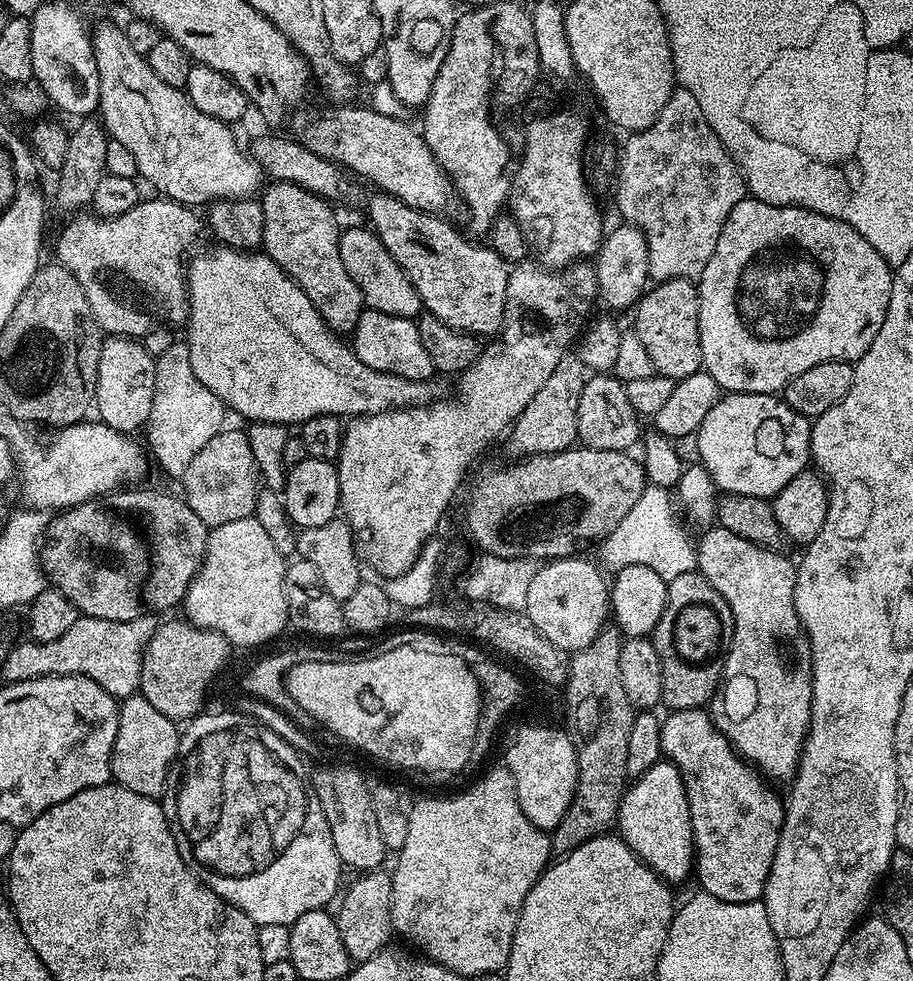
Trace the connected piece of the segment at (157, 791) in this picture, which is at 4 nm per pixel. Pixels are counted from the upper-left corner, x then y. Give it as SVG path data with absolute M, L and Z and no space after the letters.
M142 695L129 696L120 704L118 734L114 738L112 751L112 780L134 790L134 794L163 797L168 787L168 773L180 749L181 729L177 721L166 718Z

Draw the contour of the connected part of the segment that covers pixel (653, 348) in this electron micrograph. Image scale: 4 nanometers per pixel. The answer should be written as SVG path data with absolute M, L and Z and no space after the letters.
M662 280L655 286L649 287L635 305L636 337L642 342L646 354L650 354L650 362L657 373L669 376L669 381L684 380L701 371L704 359L702 358L702 342L700 341L700 293L697 285L691 280Z

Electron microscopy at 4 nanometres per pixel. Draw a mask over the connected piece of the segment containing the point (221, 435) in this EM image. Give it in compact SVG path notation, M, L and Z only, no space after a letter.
M231 426L225 427L186 466L182 477L184 491L182 496L188 502L190 510L207 525L209 529L234 522L238 518L253 515L256 508L256 491L261 491L262 481L256 470L254 454L250 450L247 431Z

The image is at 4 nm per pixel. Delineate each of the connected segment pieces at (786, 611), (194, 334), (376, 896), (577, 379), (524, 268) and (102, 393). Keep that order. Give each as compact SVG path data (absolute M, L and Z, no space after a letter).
M713 526L700 544L698 540L695 550L698 571L708 579L713 593L728 603L736 623L732 628L732 649L722 663L722 691L710 704L712 722L737 753L769 781L791 781L800 763L800 750L812 717L812 658L807 635L792 604L797 569L792 569L791 562L778 556L777 551L760 548L719 526Z
M227 246L215 247L209 252L198 253L196 257L193 255L186 264L186 343L190 366L198 382L214 393L225 409L232 411L233 408L248 422L299 426L315 416L356 418L361 414L414 408L437 399L432 380L389 376L360 361L351 347L345 341L343 344L340 341L343 339L325 324L314 302L306 298L302 286L279 268L271 256L260 250L239 252Z
M368 870L360 876L348 889L339 897L340 909L335 909L334 919L338 926L338 934L342 940L342 946L346 948L349 961L359 962L368 960L371 956L385 951L389 947L388 939L394 936L392 926L392 877L384 870Z
M561 355L554 374L542 382L538 394L520 410L520 416L507 433L508 448L516 458L533 456L553 456L555 452L564 452L577 443L576 427L578 426L578 398L586 383L584 364L576 356Z
M520 262L508 273L508 290L532 312L537 312L548 324L557 324L556 336L564 340L571 334L571 324L580 316L584 300L595 301L598 296L596 269L591 263L580 262L567 270L549 270L539 263Z
M114 336L100 346L95 411L115 432L136 434L151 421L156 406L156 362L139 339Z

